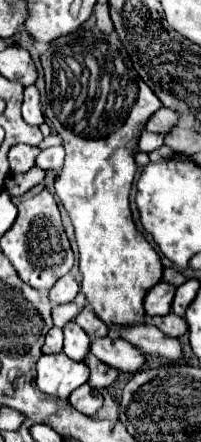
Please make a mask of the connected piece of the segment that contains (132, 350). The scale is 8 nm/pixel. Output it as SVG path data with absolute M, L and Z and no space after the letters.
M109 332L105 338L95 338L91 342L91 354L95 354L101 362L113 366L119 372L139 372L147 362L139 348L129 344L125 338L117 336L117 332Z

